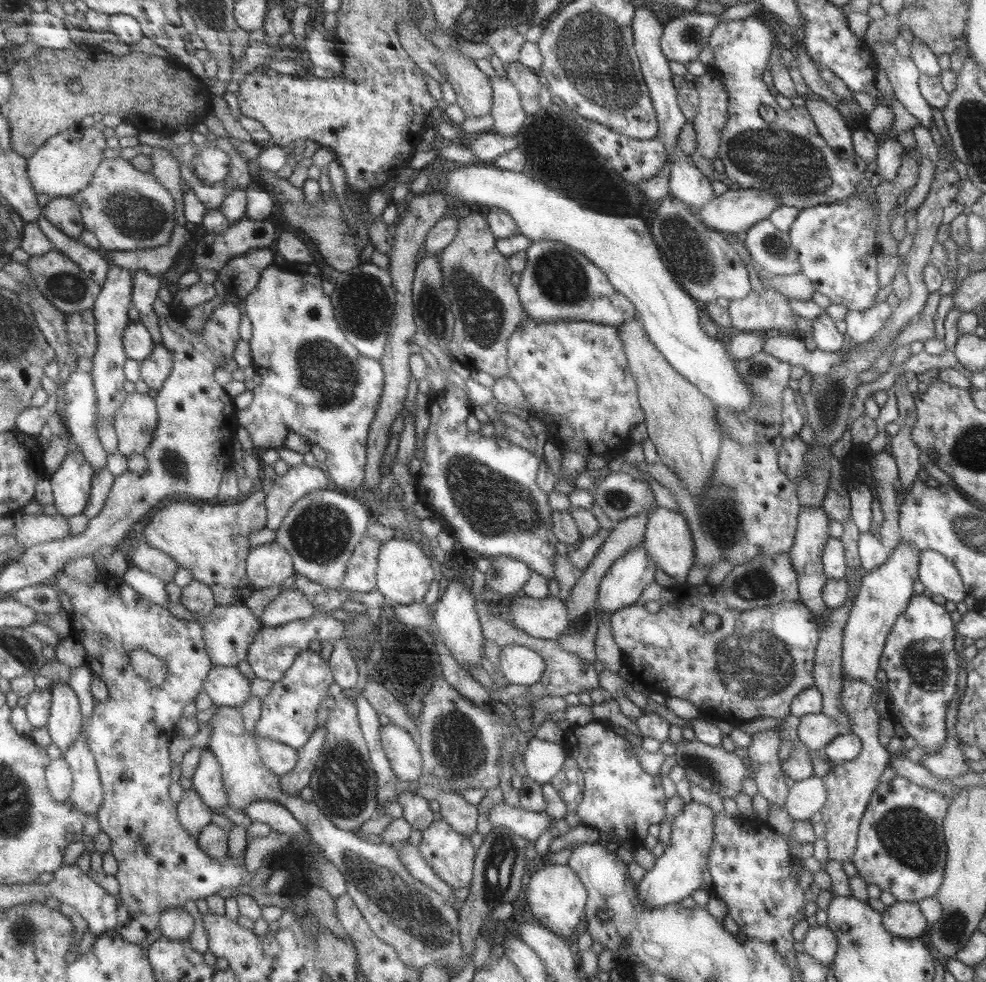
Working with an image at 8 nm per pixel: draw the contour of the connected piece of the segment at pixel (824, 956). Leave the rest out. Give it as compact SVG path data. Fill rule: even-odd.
M827 925L809 927L802 941L802 952L821 962L830 964L835 956L838 942Z

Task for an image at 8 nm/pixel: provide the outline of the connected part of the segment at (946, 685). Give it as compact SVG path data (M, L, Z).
M917 589L909 599L905 611L895 620L884 643L880 669L885 672L887 694L893 706L893 718L901 725L907 736L911 736L921 748L927 748L928 753L937 751L946 739L945 712L949 702L956 692L955 678L957 678L957 661L954 652L954 638L956 637L953 620L950 613L941 604L931 601L929 595Z

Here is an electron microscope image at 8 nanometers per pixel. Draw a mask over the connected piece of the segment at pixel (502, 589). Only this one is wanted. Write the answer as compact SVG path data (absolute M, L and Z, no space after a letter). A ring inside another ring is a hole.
M492 556L488 558L488 561L490 566L484 574L485 588L508 597L513 596L517 591L521 592L521 588L527 583L531 572L523 561L511 556Z

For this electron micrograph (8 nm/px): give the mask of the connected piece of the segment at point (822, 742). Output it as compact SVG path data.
M805 714L799 717L797 736L809 751L823 749L839 734L837 722L825 714Z

